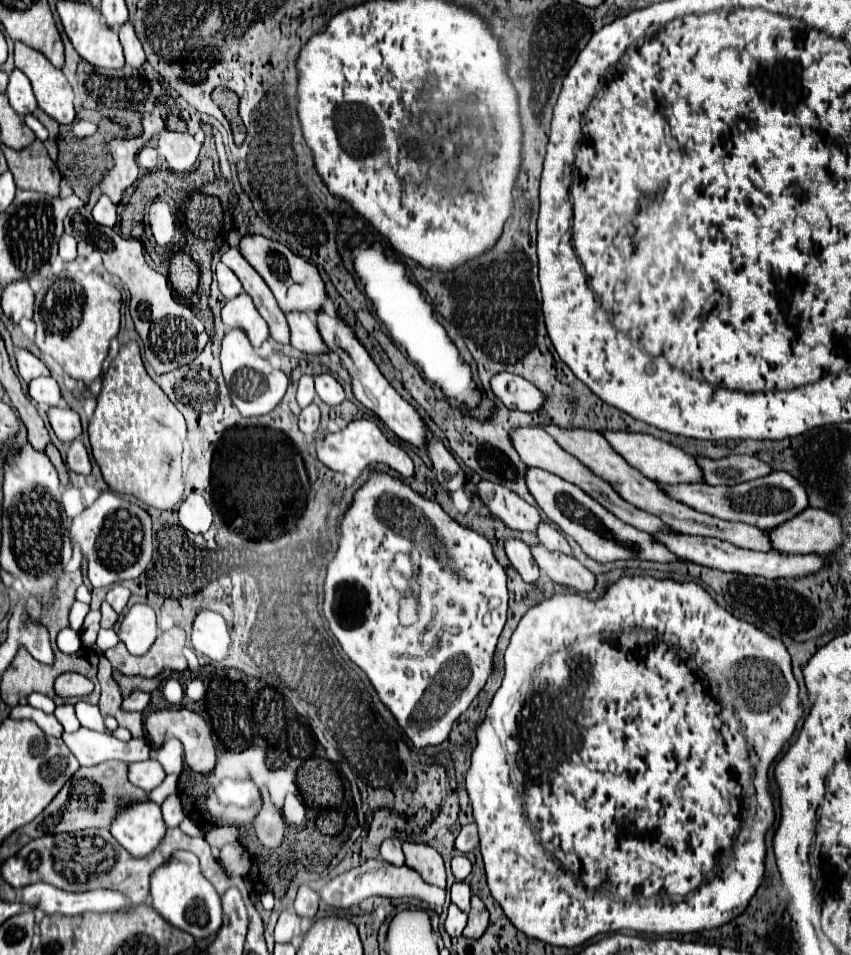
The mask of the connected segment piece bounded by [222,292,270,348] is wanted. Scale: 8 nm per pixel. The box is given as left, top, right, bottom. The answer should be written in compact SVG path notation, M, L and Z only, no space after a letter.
M242 292L234 300L228 300L222 308L222 322L226 328L240 328L246 332L250 344L254 348L260 348L264 340L270 338L270 330L266 320L256 310L252 298Z

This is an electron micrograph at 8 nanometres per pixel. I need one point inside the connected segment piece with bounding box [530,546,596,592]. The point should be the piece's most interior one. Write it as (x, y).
(566, 570)

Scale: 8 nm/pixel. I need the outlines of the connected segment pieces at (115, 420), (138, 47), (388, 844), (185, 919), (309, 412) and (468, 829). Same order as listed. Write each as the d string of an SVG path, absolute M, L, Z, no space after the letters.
M136 342L124 344L118 356L112 360L108 372L104 374L98 406L88 426L88 438L92 446L92 456L100 466L104 482L110 490L118 494L130 494L158 510L168 510L182 498L182 444L186 438L186 422L176 406L170 402L170 398L162 392L162 388L148 376Z
M130 22L122 24L120 30L120 44L124 48L124 56L126 56L126 64L134 70L138 70L142 64L144 64L144 50L142 50L142 42L138 40L136 32L134 32L134 26Z
M388 838L380 846L380 858L386 860L388 864L402 866L404 864L404 854L402 854L402 844L398 838Z
M176 852L166 866L160 866L152 874L152 906L166 922L194 938L216 936L222 926L220 896L214 886L202 878L198 858L192 852Z
M310 404L300 414L300 430L306 436L312 436L318 430L318 426L320 426L320 408L316 404Z
M472 822L472 824L462 826L462 830L460 830L458 838L456 838L456 848L466 854L466 852L474 850L474 848L478 846L478 842L480 842L480 838L478 838L478 828L476 828L476 824Z

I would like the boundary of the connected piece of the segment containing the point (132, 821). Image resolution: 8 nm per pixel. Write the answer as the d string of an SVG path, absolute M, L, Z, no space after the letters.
M136 802L116 814L112 828L116 842L136 858L150 854L166 836L166 824L162 820L160 806L154 802Z

